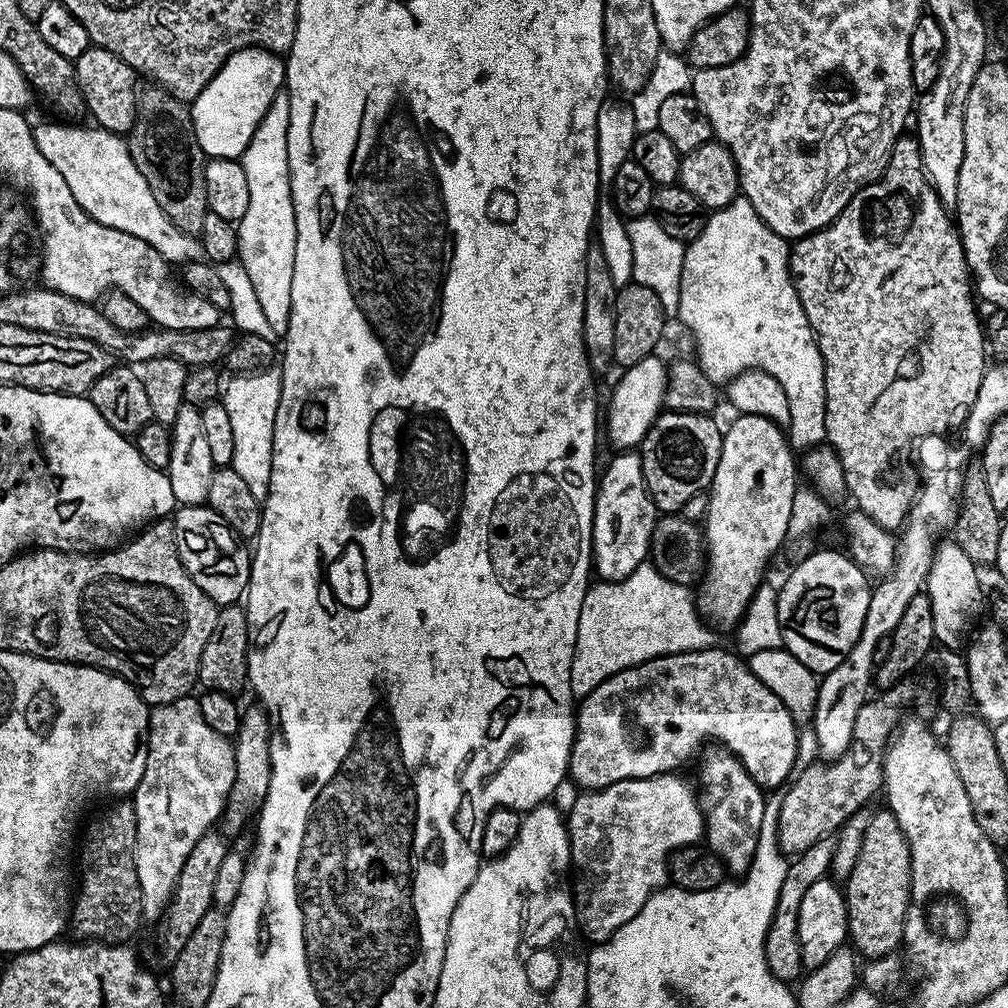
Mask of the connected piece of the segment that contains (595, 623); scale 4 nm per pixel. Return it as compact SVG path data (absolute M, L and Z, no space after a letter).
M645 562L638 566L638 570L634 570L625 580L613 580L611 582L596 582L591 585L586 594L586 598L582 602L582 610L578 614L578 638L574 646L574 658L572 659L572 673L570 674L570 686L572 687L572 695L576 698L583 698L592 693L602 682L606 682L614 674L618 674L627 668L633 668L635 664L641 664L647 660L653 660L659 656L669 656L675 652L697 652L703 648L713 647L717 643L716 636L711 632L713 629L702 619L697 601L690 593L689 585L676 584L673 580L666 579L661 572L655 568L650 562Z

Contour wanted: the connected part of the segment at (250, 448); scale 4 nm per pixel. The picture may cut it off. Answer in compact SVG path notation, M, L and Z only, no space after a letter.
M273 366L264 372L236 374L222 388L222 403L230 414L230 426L234 429L234 458L231 467L246 481L250 494L263 501L270 486L270 466L274 446L274 418L280 401L280 369Z

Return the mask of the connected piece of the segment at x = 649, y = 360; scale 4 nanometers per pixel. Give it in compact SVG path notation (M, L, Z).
M653 354L642 358L642 362L634 362L634 366L623 369L619 374L620 381L612 388L612 397L608 400L608 440L616 450L635 449L646 438L646 430L660 415L665 407L664 388L668 385L668 370L665 361L659 360L659 355Z

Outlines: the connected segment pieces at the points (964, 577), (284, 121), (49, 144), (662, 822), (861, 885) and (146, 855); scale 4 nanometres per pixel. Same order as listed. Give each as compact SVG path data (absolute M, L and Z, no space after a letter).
M955 542L941 543L935 549L926 593L933 607L935 643L941 648L963 649L977 627L976 619L980 616L984 600L980 597L980 576L976 572L979 572L977 564L962 554Z
M282 90L274 102L270 102L270 110L266 110L262 122L258 122L254 138L250 138L244 155L239 157L250 186L250 206L246 206L246 214L238 222L238 259L258 293L258 302L276 338L288 334L290 290L294 282L296 219L288 173L286 134L289 130L290 98L287 91Z
M37 123L32 129L42 158L46 158L62 178L66 178L66 186L70 186L70 194L74 194L78 206L82 206L90 218L102 222L102 226L142 238L142 242L154 246L154 250L173 265L183 266L201 259L199 239L178 230L178 226L166 218L154 194L150 194L150 186L146 186L146 178L142 178L142 170L138 170L138 166L134 166L134 158L130 158L125 137L99 126L91 127L66 128L62 124Z
M665 774L614 782L614 786L584 790L579 793L574 806L566 813L572 866L570 887L572 900L576 904L576 922L592 942L608 940L646 902L669 883L668 857L688 845L699 845L706 832L706 816L700 812L696 801L697 789L687 784L680 774Z
M881 810L869 817L862 850L858 850L854 870L847 878L843 893L848 907L851 947L868 960L893 955L904 938L904 923L912 897L912 855L906 834L892 812Z
M189 694L174 702L155 705L148 714L148 753L144 773L134 793L136 806L136 869L138 886L142 890L143 919L159 921L168 909L170 898L176 889L182 865L194 850L194 842L213 827L224 814L224 803L236 777L234 744L229 737L214 734L202 718L199 699Z

